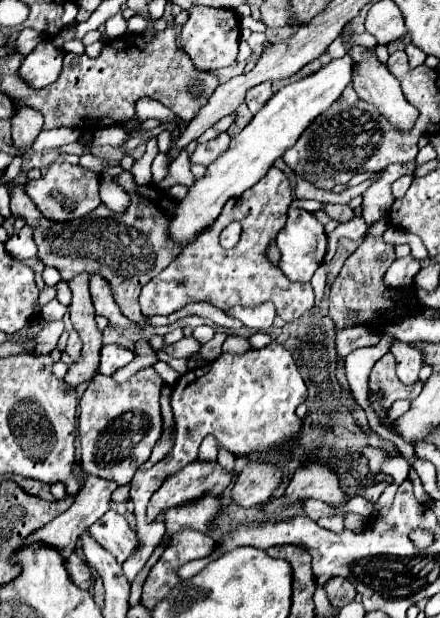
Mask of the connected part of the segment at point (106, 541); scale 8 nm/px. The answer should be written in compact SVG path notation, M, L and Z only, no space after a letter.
M111 509L95 525L89 527L89 535L101 547L105 547L119 563L123 563L137 547L137 535L129 527L127 519Z

